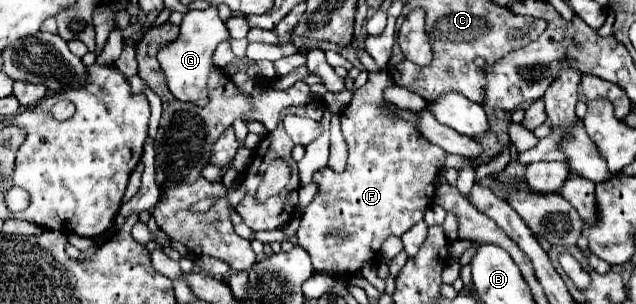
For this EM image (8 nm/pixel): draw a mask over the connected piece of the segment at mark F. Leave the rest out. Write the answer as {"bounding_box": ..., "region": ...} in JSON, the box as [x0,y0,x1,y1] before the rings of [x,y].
{"bounding_box":[298,70,446,272],"region":[[[382,70],[370,74],[368,82],[356,90],[352,102],[340,112],[350,152],[348,166],[342,174],[324,166],[312,178],[318,192],[300,218],[298,244],[310,254],[316,272],[360,272],[366,260],[376,260],[388,236],[402,236],[420,222],[436,194],[436,176],[442,172],[446,152],[428,142],[414,126],[394,122],[382,110],[382,90],[388,86],[394,84]]]}

